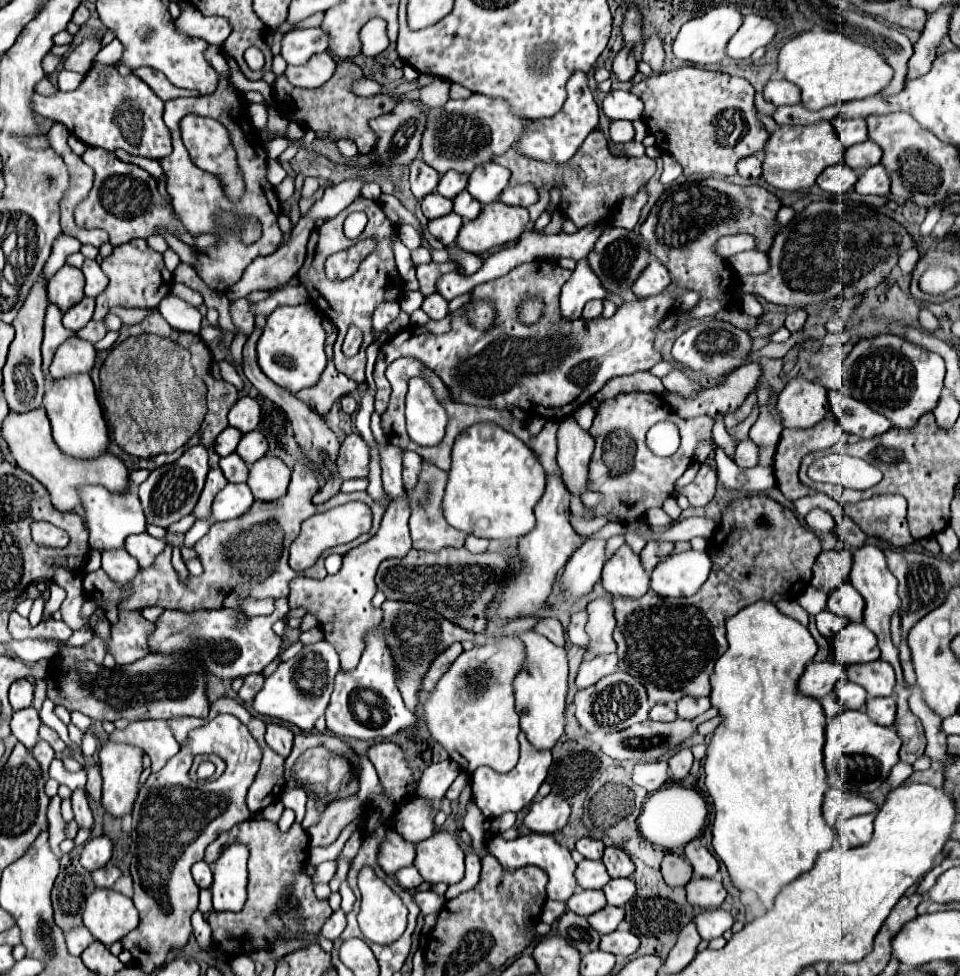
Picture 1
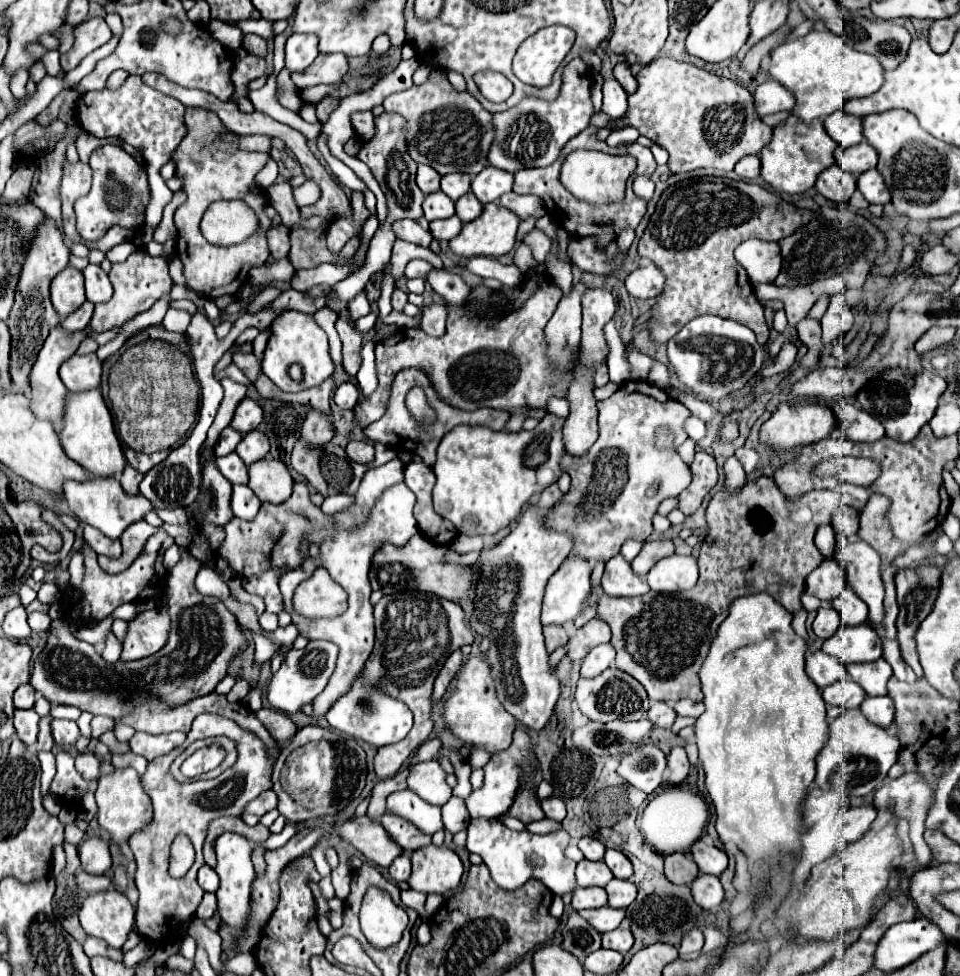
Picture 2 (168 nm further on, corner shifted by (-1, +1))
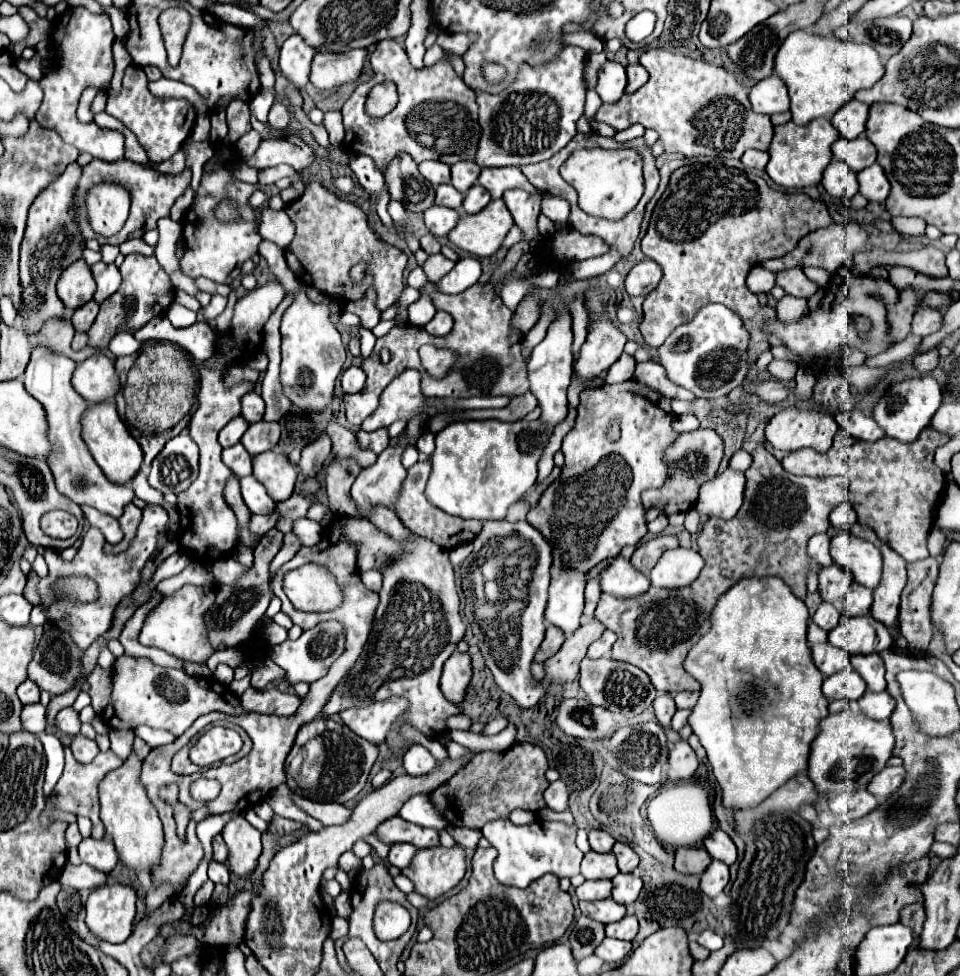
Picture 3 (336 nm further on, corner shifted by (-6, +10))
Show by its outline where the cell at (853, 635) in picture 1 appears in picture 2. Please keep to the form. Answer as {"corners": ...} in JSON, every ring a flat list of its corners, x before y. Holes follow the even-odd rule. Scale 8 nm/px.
{"corners":[[869,623,855,627,841,625,839,631,823,643,823,651,841,663,867,663,881,657,881,639]]}

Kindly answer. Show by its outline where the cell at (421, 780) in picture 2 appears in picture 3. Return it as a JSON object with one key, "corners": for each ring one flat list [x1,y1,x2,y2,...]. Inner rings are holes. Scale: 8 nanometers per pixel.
{"corners":[[412,744,406,752,404,752,404,768,408,774,412,776,422,776,432,772,438,766,438,760,422,746]]}

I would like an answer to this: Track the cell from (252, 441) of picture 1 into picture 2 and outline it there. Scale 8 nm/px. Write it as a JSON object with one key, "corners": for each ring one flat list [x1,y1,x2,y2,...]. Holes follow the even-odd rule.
{"corners":[[249,431,243,435,235,453,243,459,245,465,251,465,269,453,269,439,261,431]]}

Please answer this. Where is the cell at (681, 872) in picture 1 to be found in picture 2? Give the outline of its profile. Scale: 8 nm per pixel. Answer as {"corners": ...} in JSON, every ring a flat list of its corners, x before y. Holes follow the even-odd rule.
{"corners":[[671,853,665,857,665,877,675,885,691,885,699,869,685,853]]}

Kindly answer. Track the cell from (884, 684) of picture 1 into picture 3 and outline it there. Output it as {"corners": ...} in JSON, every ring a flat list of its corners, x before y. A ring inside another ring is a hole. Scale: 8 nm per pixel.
{"corners":[[878,654,852,656,852,666,866,680,870,692,882,692,882,690,886,690,884,664,882,664,882,658]]}

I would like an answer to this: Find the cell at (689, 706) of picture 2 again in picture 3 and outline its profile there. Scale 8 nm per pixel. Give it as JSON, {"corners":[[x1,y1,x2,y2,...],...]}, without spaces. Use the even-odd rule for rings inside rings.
{"corners":[[678,692,674,700,676,700,676,708,692,708,698,700,698,692]]}

